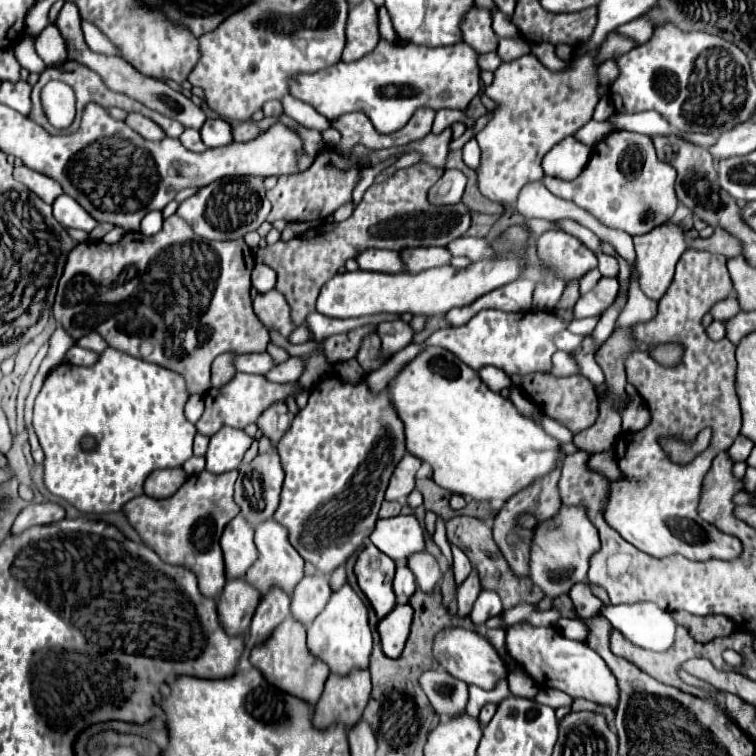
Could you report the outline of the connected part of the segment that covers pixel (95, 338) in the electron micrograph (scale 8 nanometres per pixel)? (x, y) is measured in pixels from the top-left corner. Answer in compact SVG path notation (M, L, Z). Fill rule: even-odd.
M90 332L90 334L82 336L76 344L82 346L82 348L88 348L88 350L94 350L94 352L102 352L102 350L108 346L98 332Z

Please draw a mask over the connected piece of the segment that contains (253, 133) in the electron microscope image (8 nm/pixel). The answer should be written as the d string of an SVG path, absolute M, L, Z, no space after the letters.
M248 120L248 122L238 124L232 130L232 134L234 134L234 142L248 142L248 140L254 140L260 134L260 130L258 130L258 126L252 120Z

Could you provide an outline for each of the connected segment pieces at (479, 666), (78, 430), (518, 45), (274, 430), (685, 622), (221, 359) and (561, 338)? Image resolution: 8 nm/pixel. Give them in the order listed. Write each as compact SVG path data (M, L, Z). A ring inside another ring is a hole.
M444 628L444 632L436 634L436 640L432 644L432 652L436 662L452 676L456 676L458 680L466 682L466 684L476 684L480 688L494 688L498 678L506 676L506 668L504 662L500 660L500 656L496 654L494 646L478 632L474 630L466 630L466 628Z
M112 346L100 354L94 366L60 364L48 374L34 402L34 428L42 450L46 450L46 488L54 496L68 500L80 512L104 514L122 510L128 500L144 494L144 482L154 470L178 468L192 456L196 426L184 416L186 400L188 392L182 376L158 364L118 352ZM86 436L96 440L92 450L82 448Z
M516 36L516 38L500 38L496 52L504 62L510 62L510 60L516 60L516 58L528 54L530 44L526 40L522 40L520 36Z
M276 402L262 412L262 416L258 418L258 426L264 436L268 436L272 442L278 442L290 428L292 418L294 414L288 410L288 406L284 402Z
M672 612L672 618L680 626L688 628L688 632L698 642L710 642L718 636L728 636L736 628L726 616L694 616L688 612Z
M220 354L214 364L212 364L212 378L210 378L210 388L220 388L224 386L234 374L234 366L232 366L232 358L234 354Z
M564 330L564 332L560 332L560 334L554 338L554 342L556 342L558 350L574 352L574 350L580 348L580 344L584 342L584 338L578 336L578 334L572 334L572 332L568 332L568 330Z

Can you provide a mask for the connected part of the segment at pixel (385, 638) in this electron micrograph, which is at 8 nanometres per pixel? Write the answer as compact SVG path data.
M396 604L396 608L380 620L378 632L382 640L382 650L388 658L396 658L404 650L404 644L410 636L412 616L414 610L410 604Z

